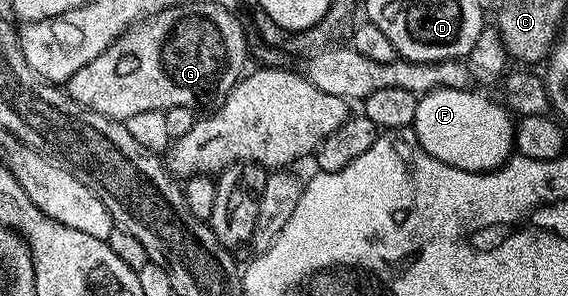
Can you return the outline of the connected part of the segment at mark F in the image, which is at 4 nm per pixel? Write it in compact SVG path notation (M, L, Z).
M470 88L438 89L422 94L417 103L413 128L421 147L429 155L433 155L433 159L441 159L441 163L449 163L449 167L461 167L461 171L492 173L494 169L502 169L503 164L513 156L516 122L498 100L490 101L479 93L471 92Z

